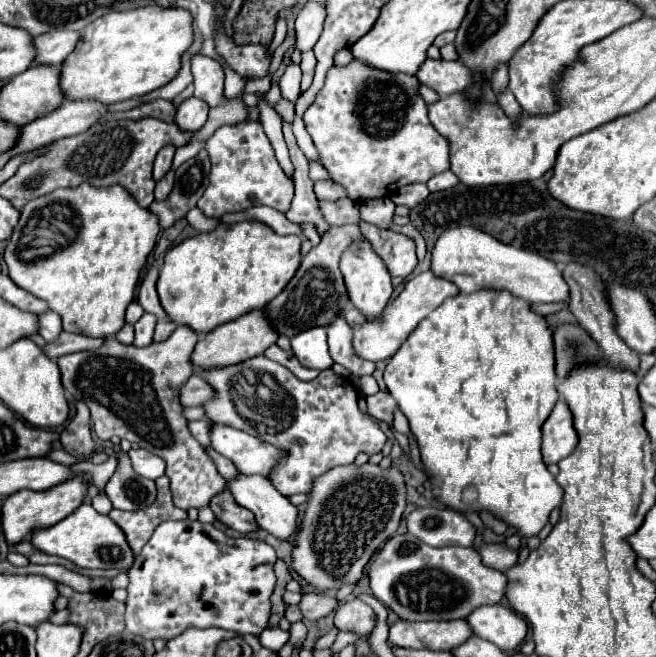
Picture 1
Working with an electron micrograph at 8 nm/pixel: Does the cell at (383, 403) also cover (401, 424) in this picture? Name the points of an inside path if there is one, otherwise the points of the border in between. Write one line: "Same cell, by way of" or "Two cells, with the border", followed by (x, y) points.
Two cells, with the border (392, 428), (394, 421), (394, 411), (398, 408)

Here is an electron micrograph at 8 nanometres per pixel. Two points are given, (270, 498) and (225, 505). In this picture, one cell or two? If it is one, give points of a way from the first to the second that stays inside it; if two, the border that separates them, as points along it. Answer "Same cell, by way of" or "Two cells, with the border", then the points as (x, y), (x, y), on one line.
Two cells, with the border (226, 489), (229, 489), (229, 492), (231, 492), (239, 506), (248, 508), (253, 512), (254, 519), (260, 528)

